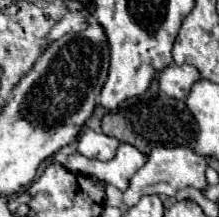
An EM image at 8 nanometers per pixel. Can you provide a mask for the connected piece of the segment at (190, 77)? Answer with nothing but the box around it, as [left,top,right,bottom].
[159,65,199,99]

